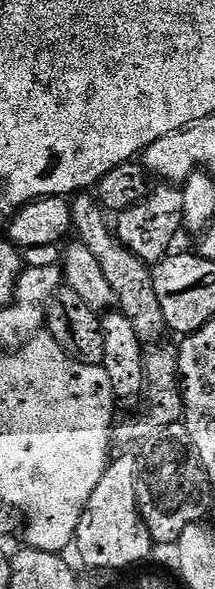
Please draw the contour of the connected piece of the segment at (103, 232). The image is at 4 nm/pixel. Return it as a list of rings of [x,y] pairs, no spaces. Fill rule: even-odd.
[[[76,194],[70,204],[73,213],[72,228],[76,231],[80,243],[87,247],[93,257],[96,257],[97,261],[100,262],[101,269],[104,270],[105,277],[108,278],[109,285],[113,288],[118,310],[133,325],[137,339],[145,347],[160,344],[164,340],[162,337],[163,333],[167,331],[167,326],[156,289],[153,287],[150,266],[134,257],[133,253],[129,253],[121,245],[114,230],[110,227],[109,221],[107,223],[105,219],[107,217],[103,208],[92,194]]]

